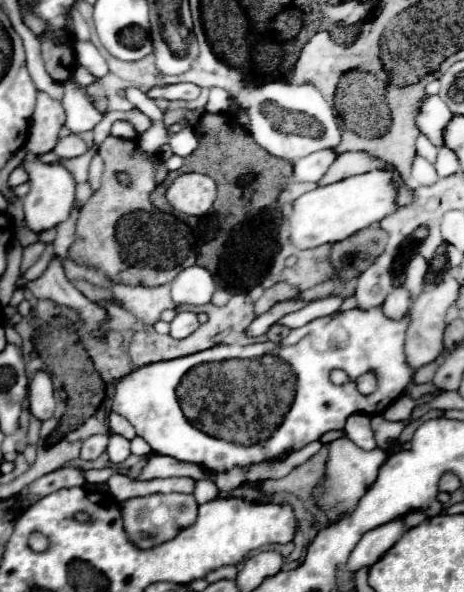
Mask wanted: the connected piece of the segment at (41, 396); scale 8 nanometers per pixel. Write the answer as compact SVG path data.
M36 372L30 380L30 412L40 420L46 422L52 418L56 410L56 400L52 394L52 382L46 372Z

